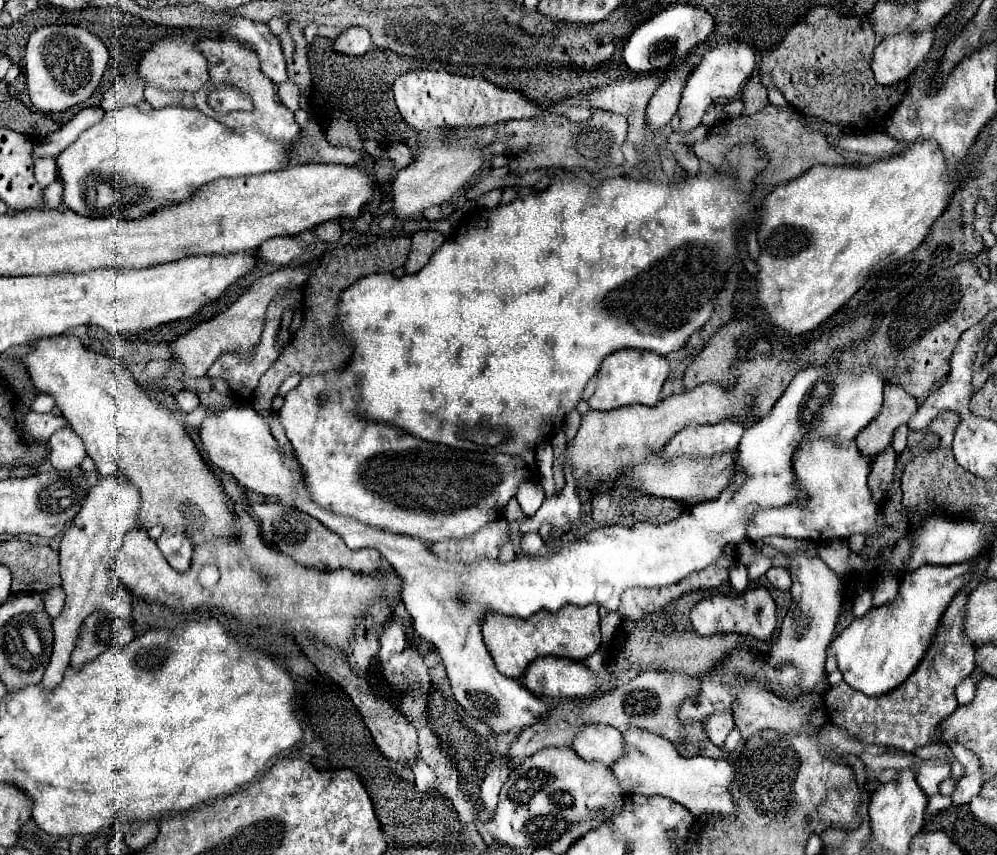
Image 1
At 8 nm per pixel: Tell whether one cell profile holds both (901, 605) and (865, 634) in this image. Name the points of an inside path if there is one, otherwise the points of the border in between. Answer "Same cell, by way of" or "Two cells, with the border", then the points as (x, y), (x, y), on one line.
Same cell, by way of (899, 625)

